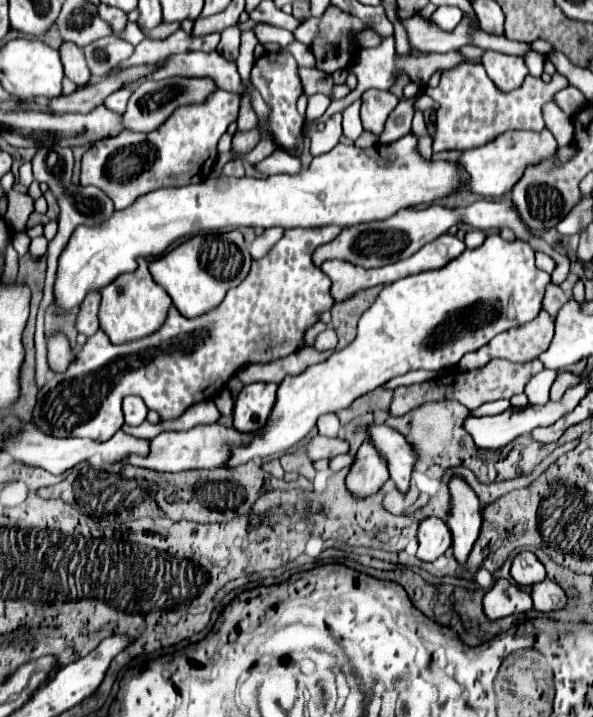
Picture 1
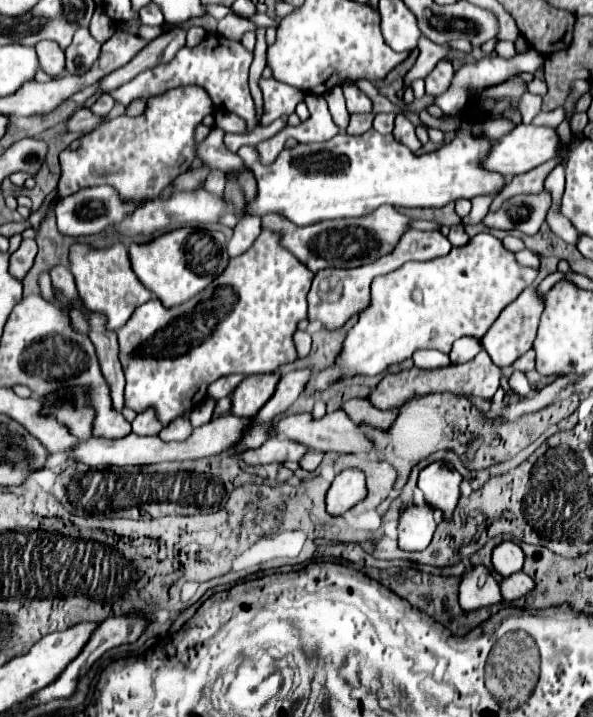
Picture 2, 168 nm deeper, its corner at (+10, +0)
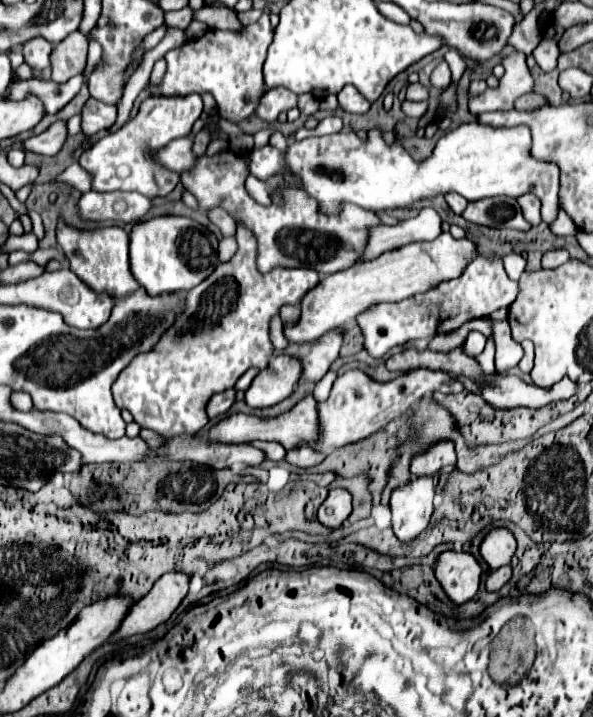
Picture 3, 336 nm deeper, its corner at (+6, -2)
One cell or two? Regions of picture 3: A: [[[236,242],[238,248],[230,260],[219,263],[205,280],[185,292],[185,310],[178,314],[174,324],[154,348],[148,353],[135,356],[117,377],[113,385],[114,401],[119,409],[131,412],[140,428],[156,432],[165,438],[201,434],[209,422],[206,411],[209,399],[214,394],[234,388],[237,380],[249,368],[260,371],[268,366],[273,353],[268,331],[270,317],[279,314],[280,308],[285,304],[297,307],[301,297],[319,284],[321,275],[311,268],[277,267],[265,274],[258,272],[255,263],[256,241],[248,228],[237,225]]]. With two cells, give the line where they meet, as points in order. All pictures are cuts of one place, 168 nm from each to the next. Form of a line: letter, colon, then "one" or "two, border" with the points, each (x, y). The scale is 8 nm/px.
A: one

